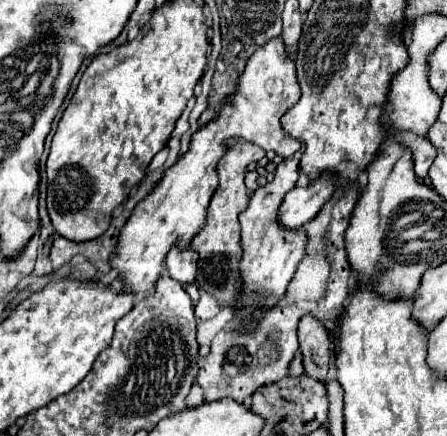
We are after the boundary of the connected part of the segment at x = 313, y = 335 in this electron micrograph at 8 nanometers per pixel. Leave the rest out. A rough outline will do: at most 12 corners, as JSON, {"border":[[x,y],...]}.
{"border":[[316,316],[298,324],[306,374],[326,382],[332,340]]}

